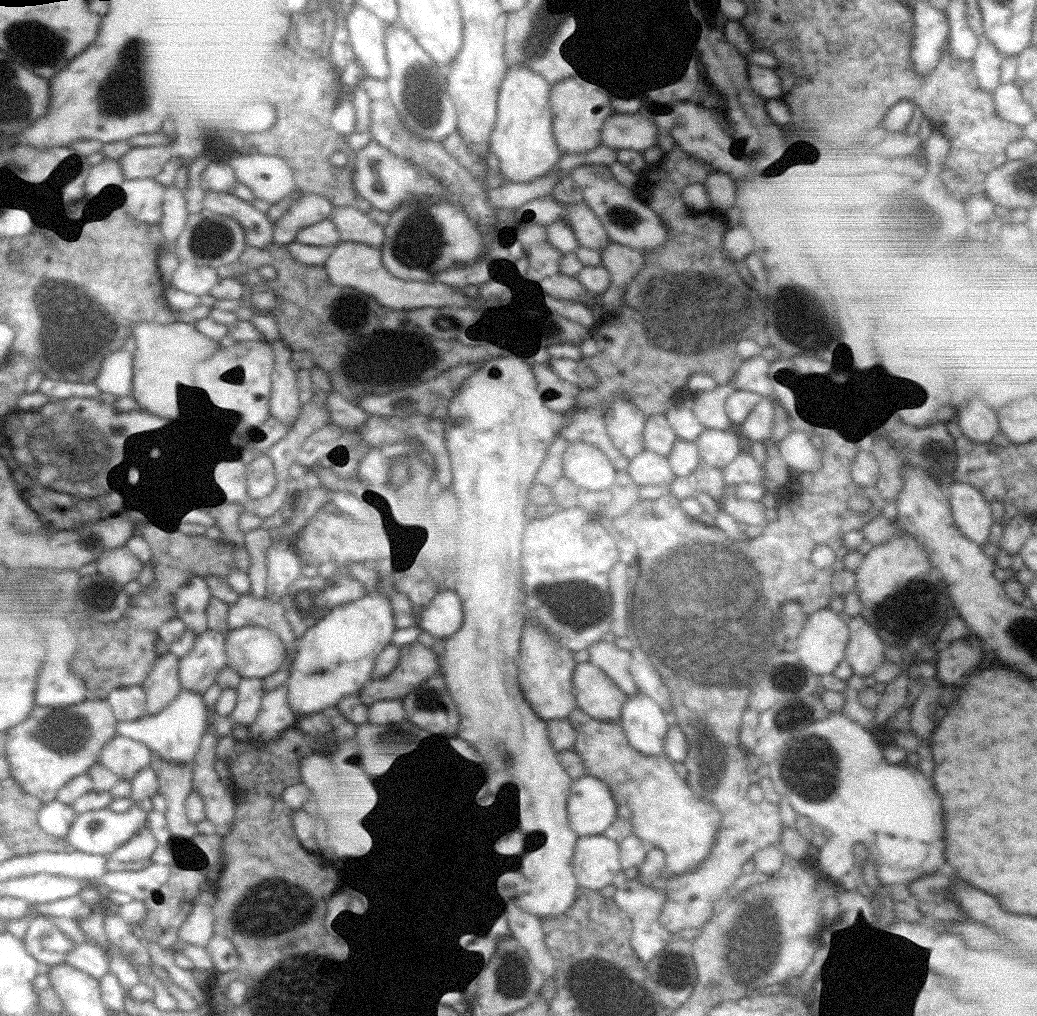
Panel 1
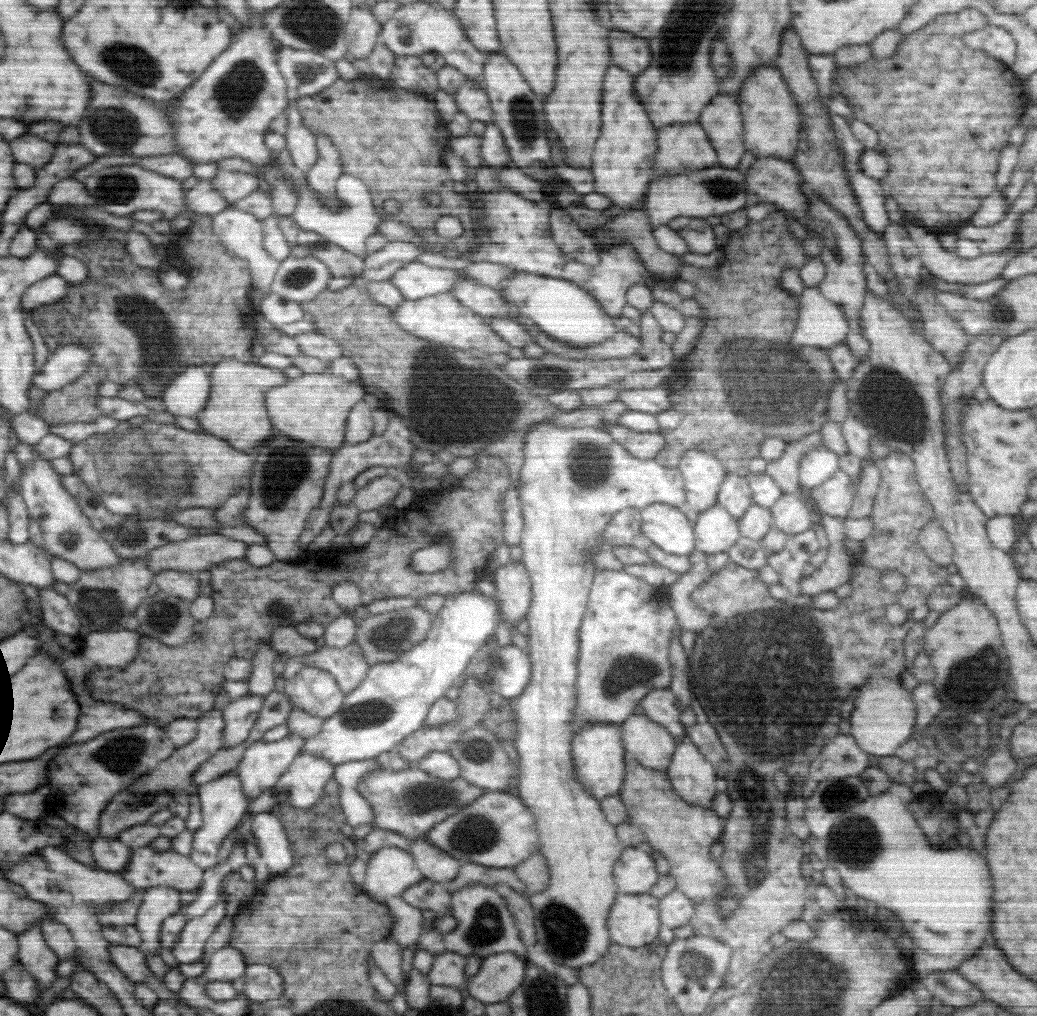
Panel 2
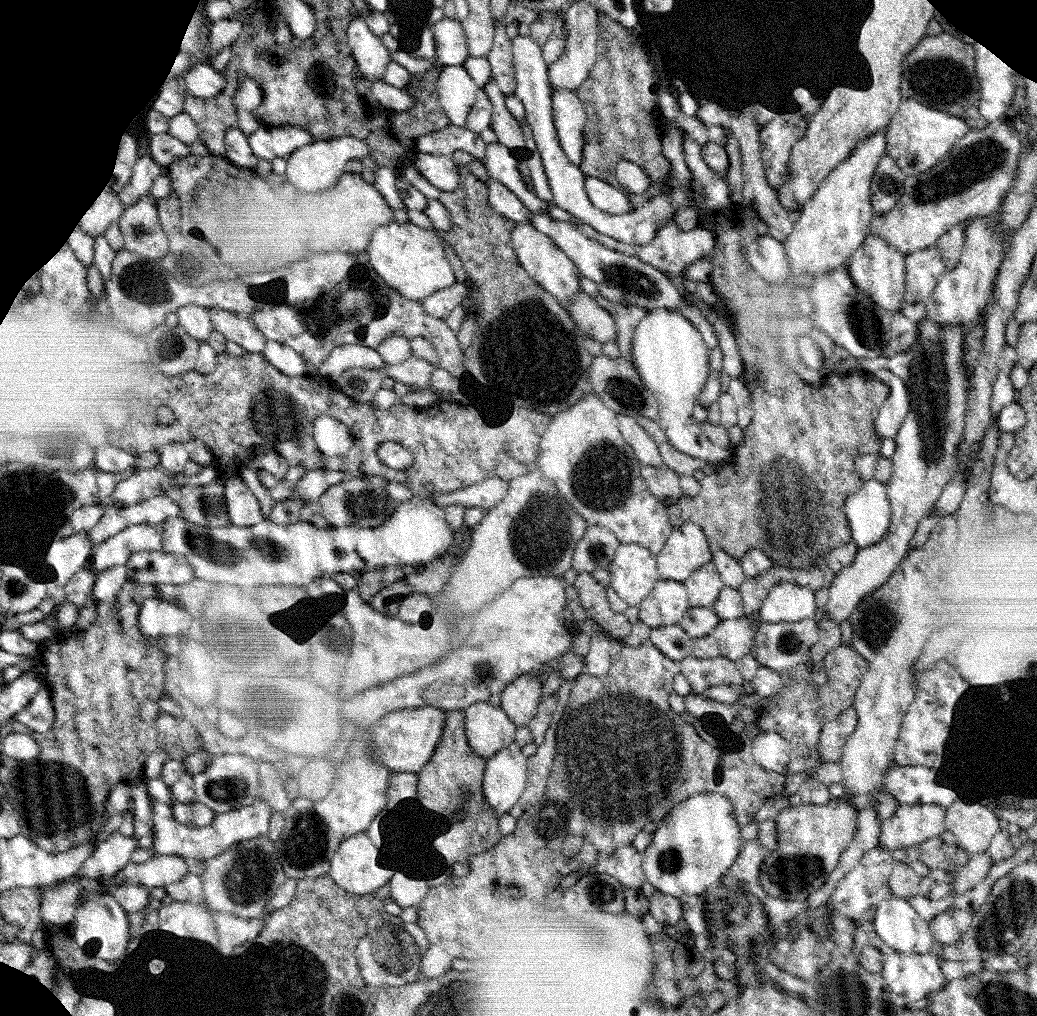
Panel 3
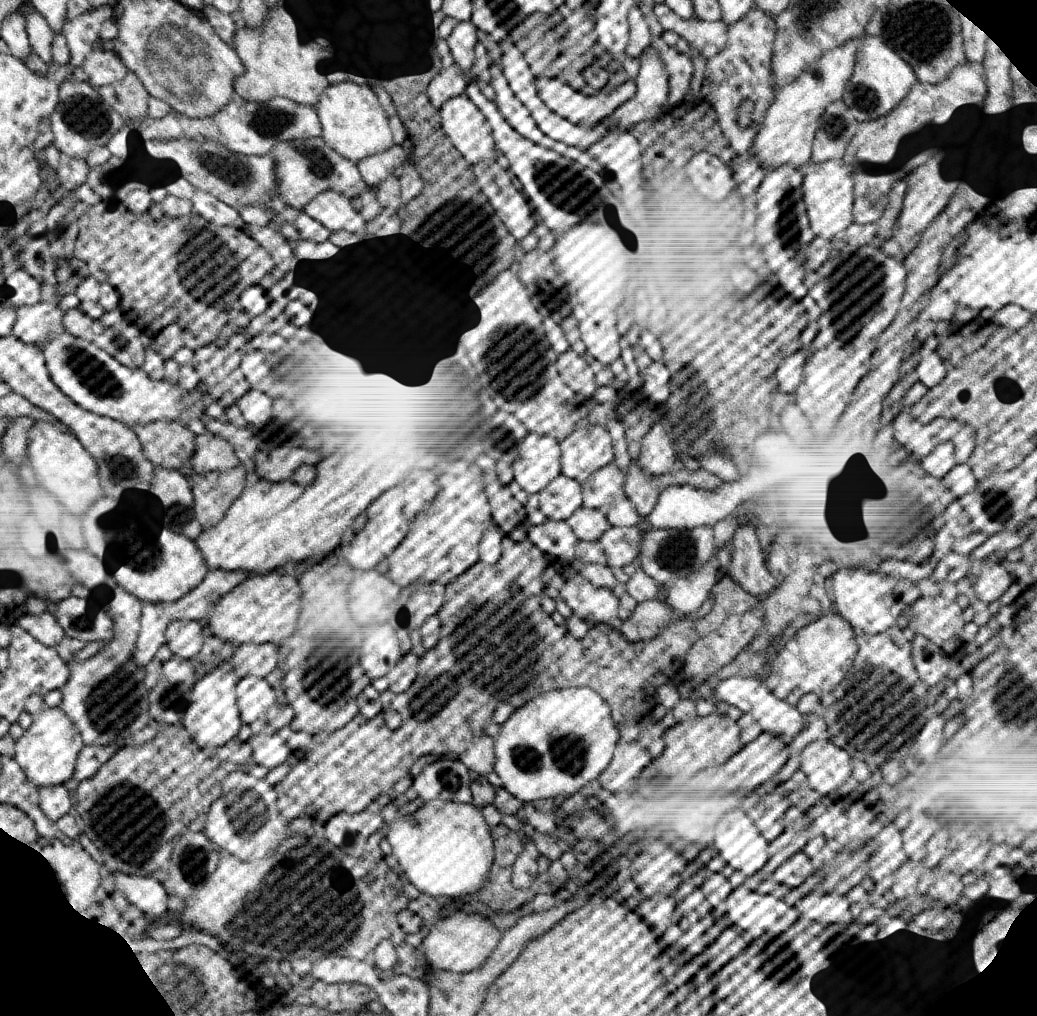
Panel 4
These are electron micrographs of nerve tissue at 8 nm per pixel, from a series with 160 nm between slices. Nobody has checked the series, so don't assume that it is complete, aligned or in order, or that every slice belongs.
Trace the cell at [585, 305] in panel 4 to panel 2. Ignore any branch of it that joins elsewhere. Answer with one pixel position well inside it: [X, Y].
[561, 311]

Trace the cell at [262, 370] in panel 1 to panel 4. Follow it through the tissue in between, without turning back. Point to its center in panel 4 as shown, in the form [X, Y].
[354, 124]

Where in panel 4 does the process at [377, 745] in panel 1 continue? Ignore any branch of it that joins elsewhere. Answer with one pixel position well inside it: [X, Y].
[124, 473]

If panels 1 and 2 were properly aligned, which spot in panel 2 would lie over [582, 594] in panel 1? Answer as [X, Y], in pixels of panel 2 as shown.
[646, 655]

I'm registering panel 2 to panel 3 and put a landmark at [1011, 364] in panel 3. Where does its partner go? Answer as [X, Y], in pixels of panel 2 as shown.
[851, 127]

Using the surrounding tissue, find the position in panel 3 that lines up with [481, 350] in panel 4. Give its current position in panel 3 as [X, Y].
[569, 461]

